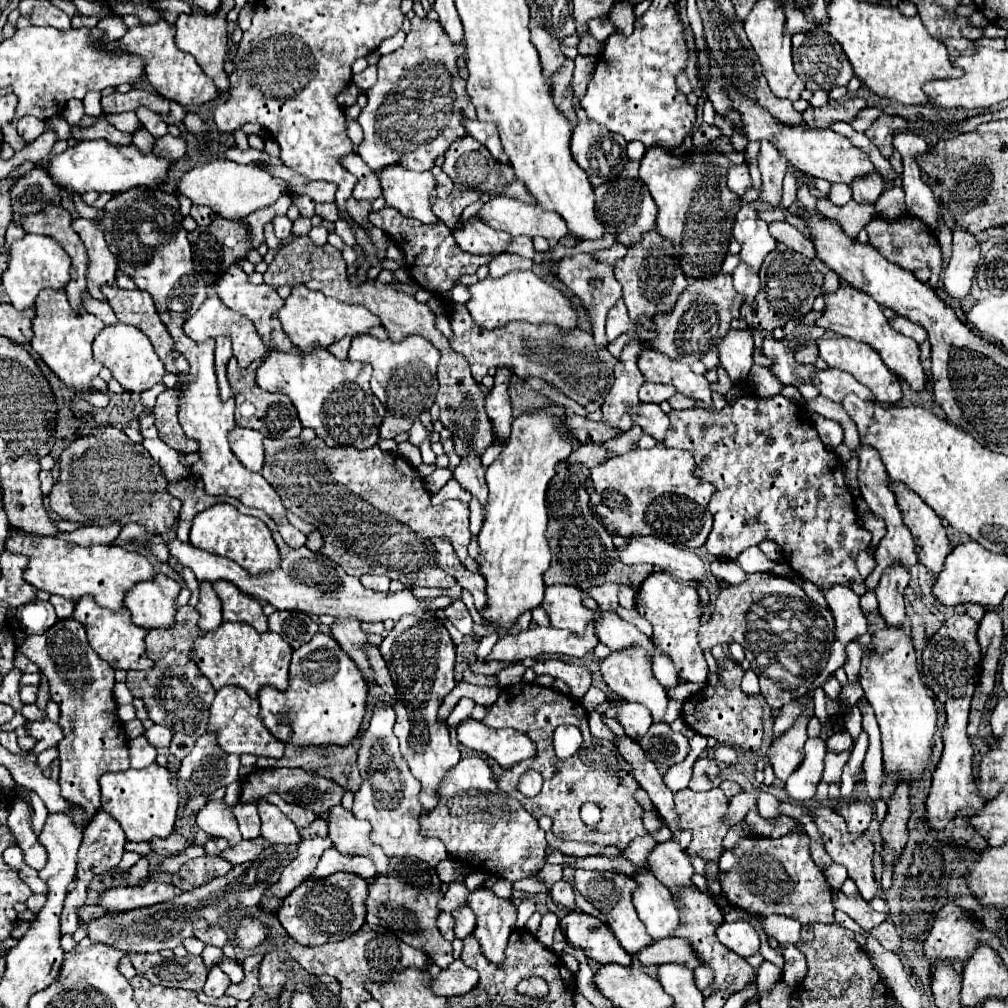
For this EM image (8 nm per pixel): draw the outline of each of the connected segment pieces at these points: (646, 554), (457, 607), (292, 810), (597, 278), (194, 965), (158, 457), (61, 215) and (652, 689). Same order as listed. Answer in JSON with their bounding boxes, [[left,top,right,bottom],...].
[[618,536,708,582],[446,600,472,634],[266,794,318,828],[556,254,622,346],[130,954,208,992],[142,438,190,482],[22,204,86,308],[600,646,668,718]]

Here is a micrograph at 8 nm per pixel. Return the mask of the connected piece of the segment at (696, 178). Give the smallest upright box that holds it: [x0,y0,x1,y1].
[640,142,738,280]

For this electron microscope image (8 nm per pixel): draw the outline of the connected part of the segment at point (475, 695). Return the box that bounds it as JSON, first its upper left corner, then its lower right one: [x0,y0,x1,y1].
[438,663,500,721]

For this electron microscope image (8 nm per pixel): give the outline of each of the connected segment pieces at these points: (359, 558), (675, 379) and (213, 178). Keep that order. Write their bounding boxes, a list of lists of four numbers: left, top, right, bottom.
[[262,438,468,588],[638,348,712,408],[178,160,288,220]]

